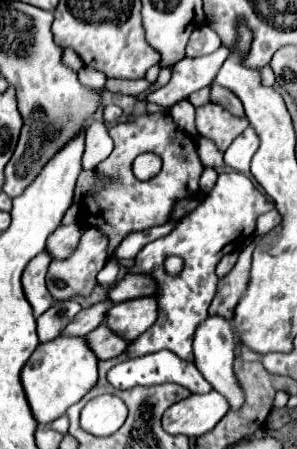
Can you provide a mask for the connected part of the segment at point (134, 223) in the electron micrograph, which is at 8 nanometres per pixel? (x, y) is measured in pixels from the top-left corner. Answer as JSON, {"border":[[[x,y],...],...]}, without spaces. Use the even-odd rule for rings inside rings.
{"border":[[[141,114],[133,120],[119,122],[117,126],[109,128],[109,136],[113,138],[115,152],[111,152],[111,156],[105,162],[95,166],[97,176],[99,178],[105,176],[105,178],[109,178],[109,182],[101,184],[91,194],[91,198],[97,200],[99,210],[97,210],[97,214],[83,216],[83,226],[105,232],[107,240],[109,240],[107,252],[111,258],[115,248],[123,242],[123,238],[127,234],[165,224],[169,220],[175,204],[179,200],[191,198],[189,184],[193,184],[193,190],[199,194],[199,176],[203,172],[203,164],[197,156],[195,138],[191,138],[187,132],[183,132],[173,122],[173,118],[167,114]],[[117,152],[121,152],[119,158],[115,158]],[[143,152],[153,152],[163,162],[161,172],[155,178],[145,180],[145,182],[137,180],[131,172],[131,162]]]}

